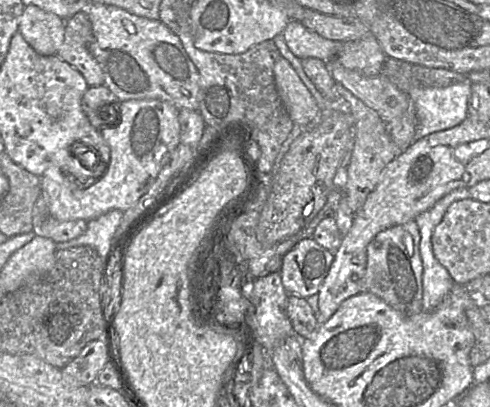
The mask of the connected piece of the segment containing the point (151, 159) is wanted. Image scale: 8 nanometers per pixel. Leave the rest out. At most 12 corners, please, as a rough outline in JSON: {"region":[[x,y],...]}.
{"region":[[120,101],[93,185],[40,177],[58,221],[125,212],[181,143],[179,110]]}

